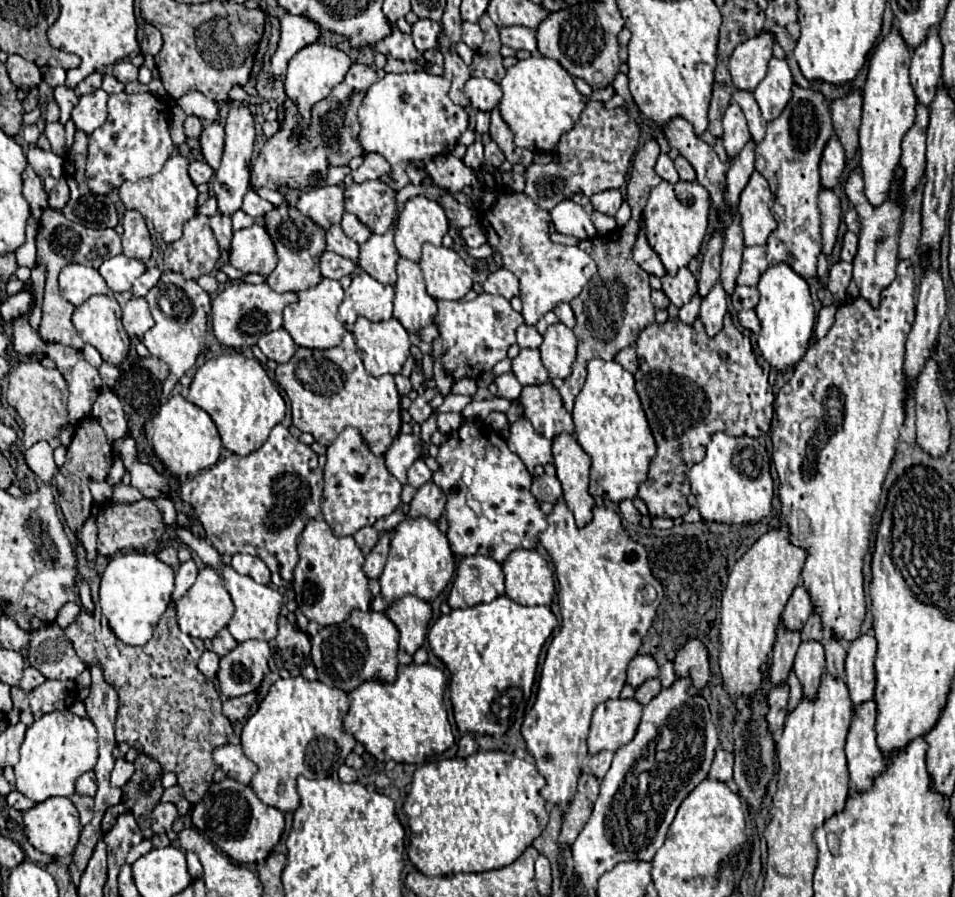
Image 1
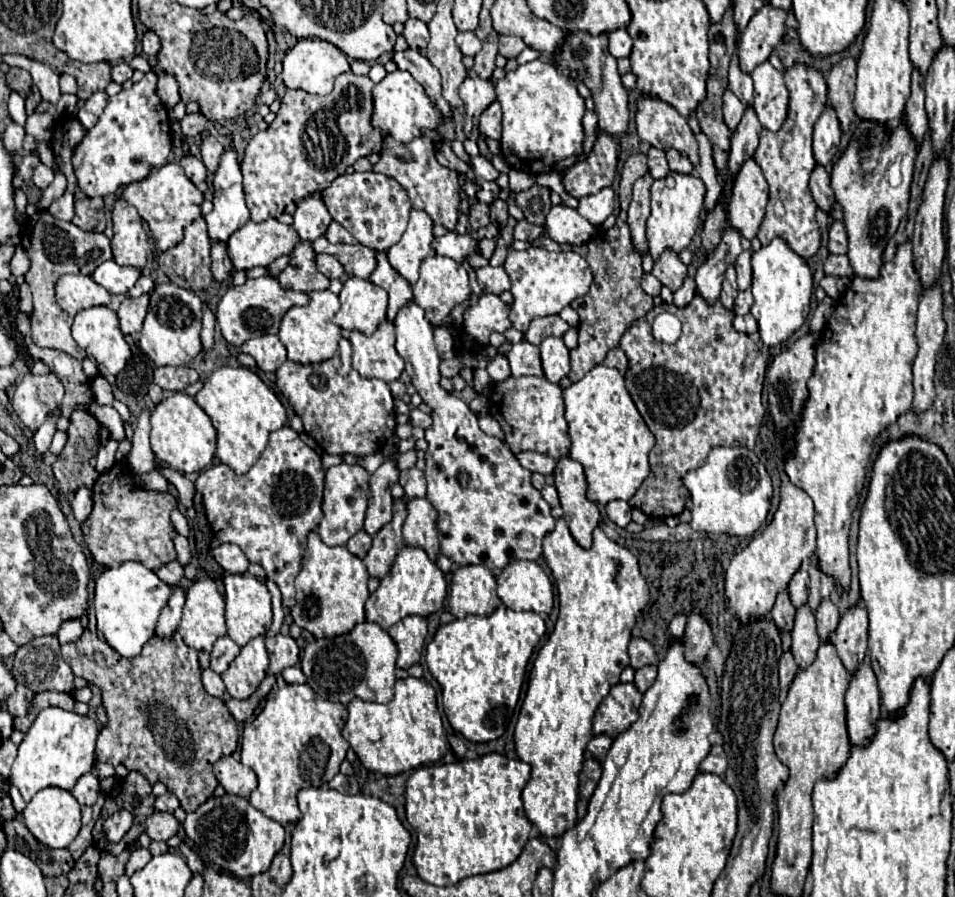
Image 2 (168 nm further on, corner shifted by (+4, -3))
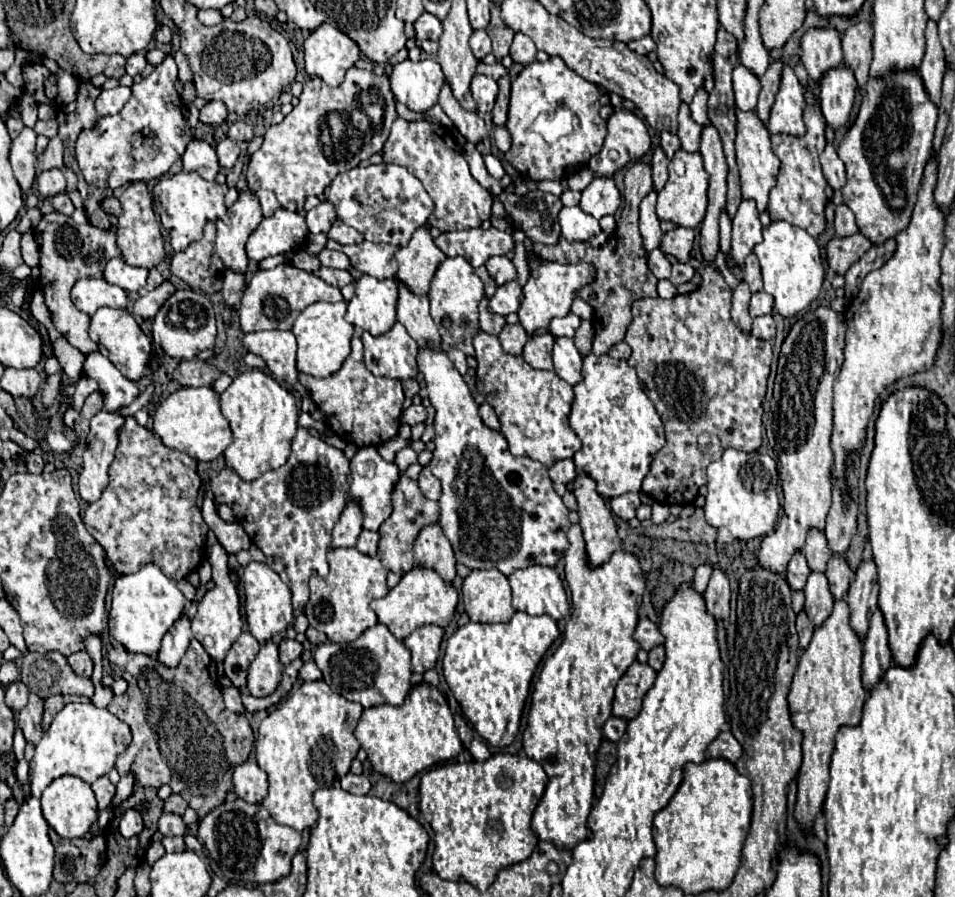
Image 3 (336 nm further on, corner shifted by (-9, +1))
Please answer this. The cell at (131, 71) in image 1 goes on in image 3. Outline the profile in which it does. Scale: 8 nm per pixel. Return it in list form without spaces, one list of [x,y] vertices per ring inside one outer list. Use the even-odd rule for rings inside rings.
[[[141,51],[141,53],[135,53],[135,55],[131,55],[131,57],[127,59],[125,69],[127,69],[127,73],[129,73],[131,77],[135,77],[135,75],[139,75],[139,73],[145,69],[145,65],[147,65],[145,53]]]

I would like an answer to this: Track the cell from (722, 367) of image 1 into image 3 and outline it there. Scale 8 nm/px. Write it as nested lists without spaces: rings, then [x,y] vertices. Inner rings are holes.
[[[703,265],[701,289],[675,295],[673,299],[639,299],[633,303],[633,323],[625,341],[633,349],[629,365],[637,371],[643,391],[653,401],[667,435],[667,445],[655,455],[649,475],[643,479],[643,493],[657,503],[691,505],[699,495],[699,487],[707,483],[705,469],[719,459],[725,449],[757,451],[763,437],[763,399],[771,365],[771,343],[743,333],[729,317],[731,289],[713,265]]]

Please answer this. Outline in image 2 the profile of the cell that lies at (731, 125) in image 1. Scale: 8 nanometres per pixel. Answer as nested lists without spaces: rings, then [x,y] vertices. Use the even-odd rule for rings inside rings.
[[[726,89],[726,91],[724,91],[724,121],[726,121],[726,125],[728,125],[732,131],[736,129],[738,121],[742,119],[744,109],[746,109],[746,107],[740,103],[740,99],[738,99],[730,89]]]

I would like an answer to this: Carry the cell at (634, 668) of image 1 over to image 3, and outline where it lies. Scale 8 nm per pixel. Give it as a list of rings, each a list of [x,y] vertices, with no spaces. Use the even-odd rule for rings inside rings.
[[[641,619],[637,629],[635,629],[635,635],[633,639],[641,645],[641,649],[645,651],[651,651],[653,647],[657,645],[663,645],[663,635],[659,631],[659,627],[655,623],[651,623],[649,619]]]

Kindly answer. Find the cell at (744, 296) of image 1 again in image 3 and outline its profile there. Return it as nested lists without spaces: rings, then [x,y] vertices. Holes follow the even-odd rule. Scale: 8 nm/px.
[[[757,291],[751,295],[751,303],[749,303],[749,313],[751,317],[757,315],[767,315],[773,311],[773,297],[767,295],[765,291]]]

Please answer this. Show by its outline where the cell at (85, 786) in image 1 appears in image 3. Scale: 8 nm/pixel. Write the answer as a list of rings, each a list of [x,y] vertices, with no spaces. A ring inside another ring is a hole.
[[[101,775],[95,783],[91,783],[91,789],[97,797],[99,809],[107,809],[115,797],[115,785],[111,785],[111,781],[107,779],[107,775]]]

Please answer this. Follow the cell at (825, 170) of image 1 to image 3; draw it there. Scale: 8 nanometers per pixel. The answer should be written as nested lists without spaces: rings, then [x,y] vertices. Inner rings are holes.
[[[845,65],[825,73],[821,81],[821,111],[827,125],[837,131],[849,123],[853,99],[857,93],[857,81]]]

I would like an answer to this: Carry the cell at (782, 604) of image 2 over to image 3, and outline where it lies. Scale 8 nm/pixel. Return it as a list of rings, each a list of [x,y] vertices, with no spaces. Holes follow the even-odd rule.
[[[795,553],[793,559],[787,565],[787,577],[785,577],[787,583],[791,585],[791,591],[803,591],[805,589],[807,573],[811,573],[811,571],[807,567],[805,555],[803,553]]]

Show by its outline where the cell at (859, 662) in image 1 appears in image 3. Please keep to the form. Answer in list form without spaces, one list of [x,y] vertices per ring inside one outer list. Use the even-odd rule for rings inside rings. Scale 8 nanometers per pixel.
[[[863,561],[861,567],[855,573],[855,581],[849,587],[849,593],[845,595],[845,601],[851,609],[849,625],[855,631],[855,635],[865,641],[867,637],[867,625],[871,621],[871,613],[877,609],[877,597],[879,597],[879,585],[877,585],[877,569],[875,563]]]

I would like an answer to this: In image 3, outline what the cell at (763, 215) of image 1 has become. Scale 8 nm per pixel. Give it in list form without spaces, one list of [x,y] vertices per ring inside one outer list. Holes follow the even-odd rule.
[[[737,111],[735,149],[737,149],[737,165],[739,165],[739,173],[741,173],[743,199],[753,199],[757,203],[759,213],[763,213],[767,209],[767,203],[769,203],[769,193],[775,187],[775,177],[779,175],[779,157],[771,151],[769,131],[757,119],[755,111],[749,111],[749,113]]]

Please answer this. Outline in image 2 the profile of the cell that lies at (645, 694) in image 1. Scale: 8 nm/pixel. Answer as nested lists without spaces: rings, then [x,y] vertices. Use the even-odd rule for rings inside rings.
[[[644,665],[644,667],[636,669],[634,685],[638,687],[640,693],[644,693],[654,683],[654,677],[656,677],[656,665]]]

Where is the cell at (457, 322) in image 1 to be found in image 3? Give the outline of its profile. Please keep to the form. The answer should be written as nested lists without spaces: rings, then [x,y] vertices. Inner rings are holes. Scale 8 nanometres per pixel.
[[[511,281],[507,285],[497,287],[497,293],[489,299],[489,313],[497,313],[497,315],[509,315],[509,313],[517,313],[519,305],[523,301],[523,293],[517,281]]]

